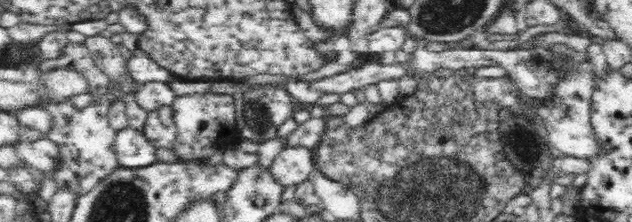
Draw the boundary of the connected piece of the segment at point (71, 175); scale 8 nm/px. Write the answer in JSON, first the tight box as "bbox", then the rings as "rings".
{"bbox":[40,41,119,196],"rings":[[[68,41],[65,47],[60,49],[60,53],[61,55],[58,55],[55,59],[40,59],[41,68],[45,68],[46,71],[53,69],[53,67],[75,68],[76,71],[83,73],[91,84],[91,91],[88,92],[85,101],[65,99],[63,103],[45,103],[43,105],[52,119],[49,133],[45,134],[45,138],[48,138],[59,148],[58,164],[50,173],[50,178],[55,181],[58,190],[66,189],[78,196],[93,189],[97,183],[103,181],[119,167],[114,151],[116,132],[108,122],[110,103],[119,96],[106,95],[106,85],[110,80],[97,67],[90,50],[85,48],[84,45]]]}

